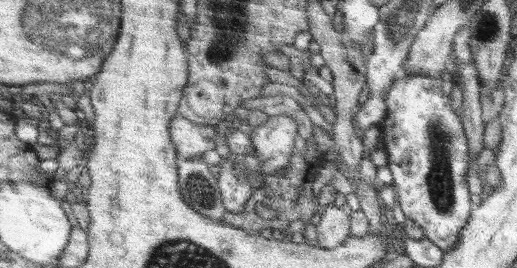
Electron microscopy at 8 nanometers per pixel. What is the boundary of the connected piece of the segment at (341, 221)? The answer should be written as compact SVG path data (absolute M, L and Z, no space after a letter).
M335 204L325 206L315 223L318 248L335 249L351 236L351 216Z

